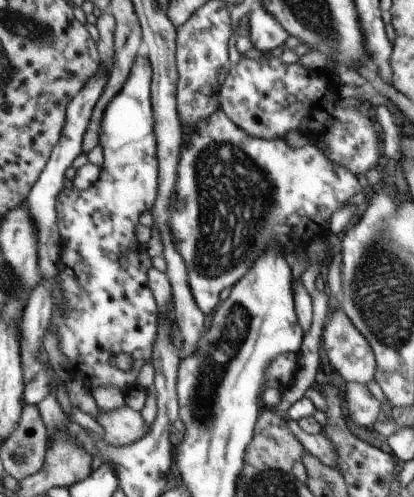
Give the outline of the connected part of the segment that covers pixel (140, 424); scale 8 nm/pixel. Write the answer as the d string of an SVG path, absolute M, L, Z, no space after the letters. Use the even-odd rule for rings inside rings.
M123 406L115 412L105 412L99 409L96 422L103 429L103 439L109 446L122 447L141 440L148 432L140 411L133 410L131 406Z

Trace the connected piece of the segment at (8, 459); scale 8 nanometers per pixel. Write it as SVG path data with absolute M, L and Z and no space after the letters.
M24 406L19 426L1 447L5 473L20 481L41 470L50 440L38 406Z

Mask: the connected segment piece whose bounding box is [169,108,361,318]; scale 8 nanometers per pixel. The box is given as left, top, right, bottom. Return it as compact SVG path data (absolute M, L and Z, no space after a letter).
M220 108L213 117L207 118L199 122L199 126L195 128L193 134L184 138L184 146L182 147L182 154L180 160L180 178L177 180L177 186L175 192L173 192L173 198L171 198L171 220L169 220L169 226L175 234L175 240L177 240L177 246L179 246L179 252L185 259L189 275L189 288L195 297L197 306L210 318L215 312L215 309L220 305L221 290L229 288L229 286L235 286L243 277L249 274L249 270L255 266L256 262L267 252L267 248L277 242L283 252L287 254L289 260L290 256L297 256L297 258L303 258L305 262L309 262L309 244L317 238L317 240L323 240L329 244L329 222L331 222L331 216L342 208L344 205L361 191L359 179L356 174L353 174L351 170L347 170L347 166L341 166L341 164L335 164L332 159L327 158L325 153L320 151L317 145L307 144L301 147L291 147L284 138L277 138L277 140L267 140L265 138L255 138L249 134L247 130L243 130L241 126L237 126L227 114Z

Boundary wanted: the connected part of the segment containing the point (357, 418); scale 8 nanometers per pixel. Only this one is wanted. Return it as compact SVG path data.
M346 382L344 401L350 419L363 428L371 428L382 415L380 402L369 393L365 384Z

